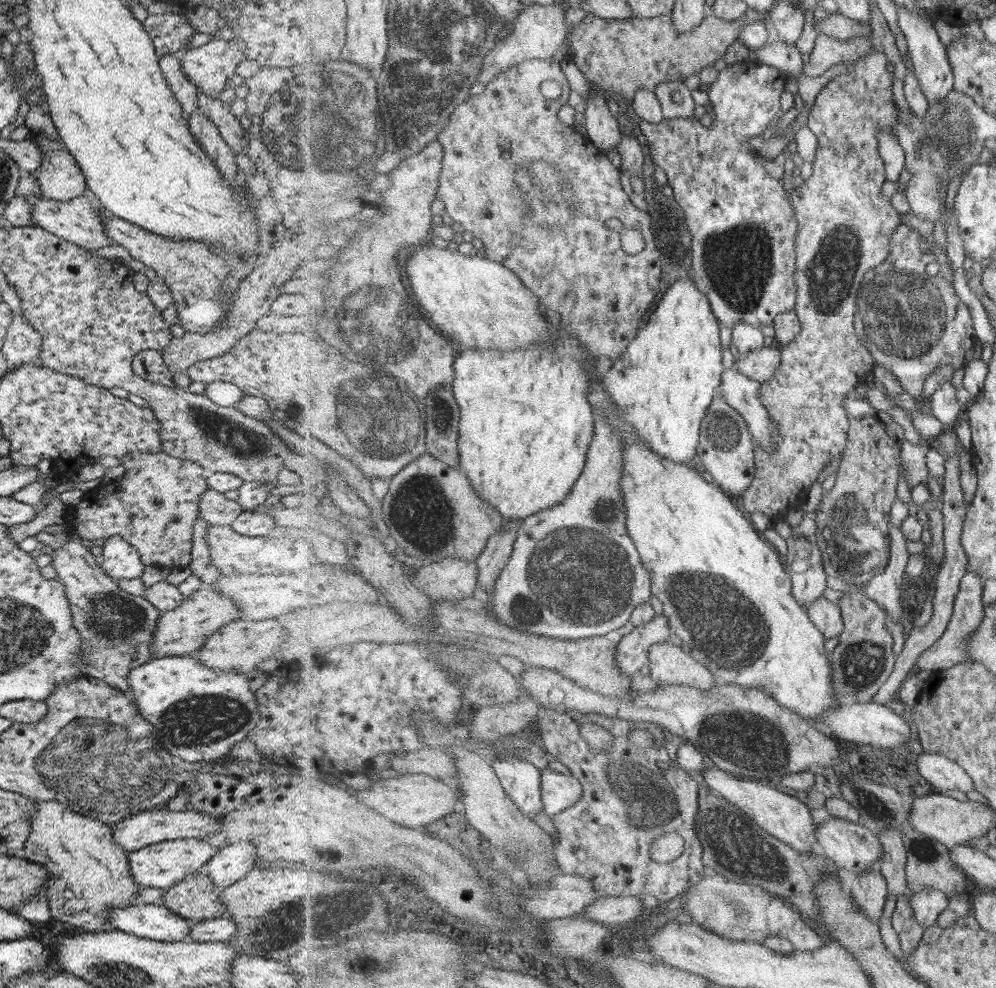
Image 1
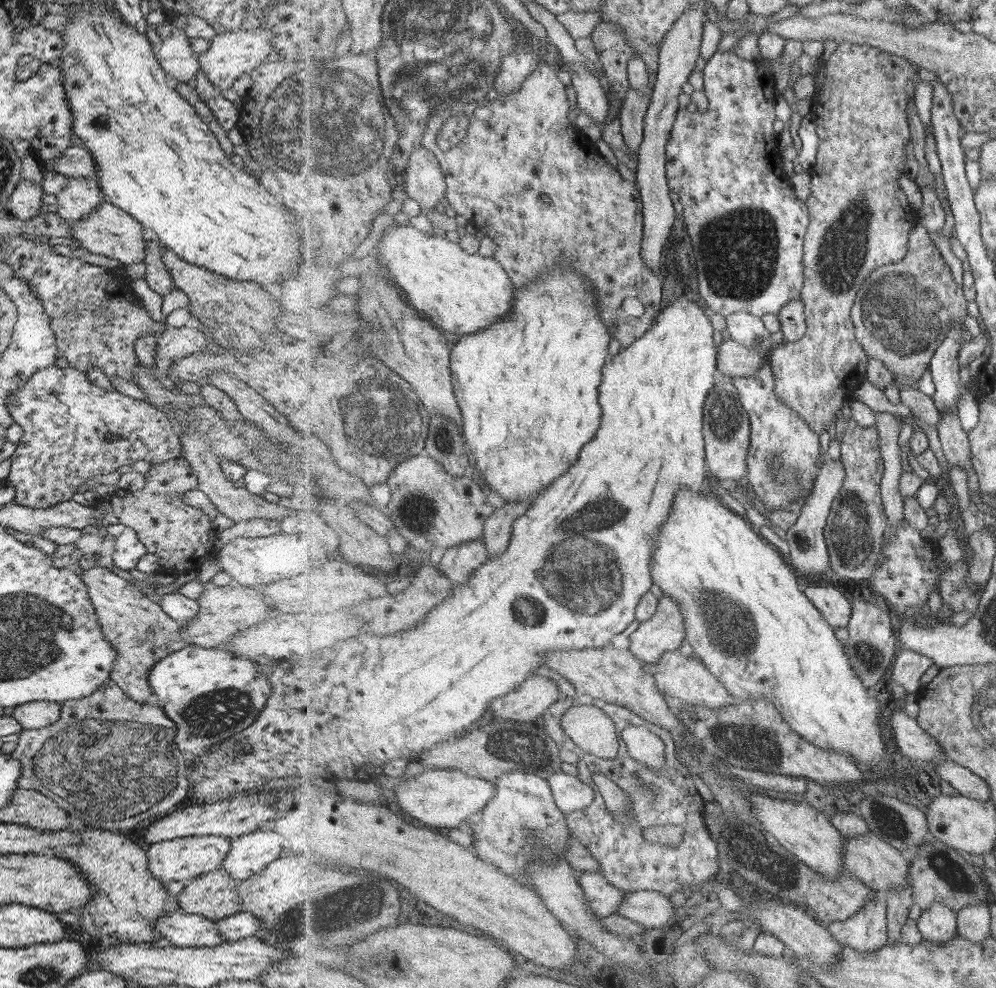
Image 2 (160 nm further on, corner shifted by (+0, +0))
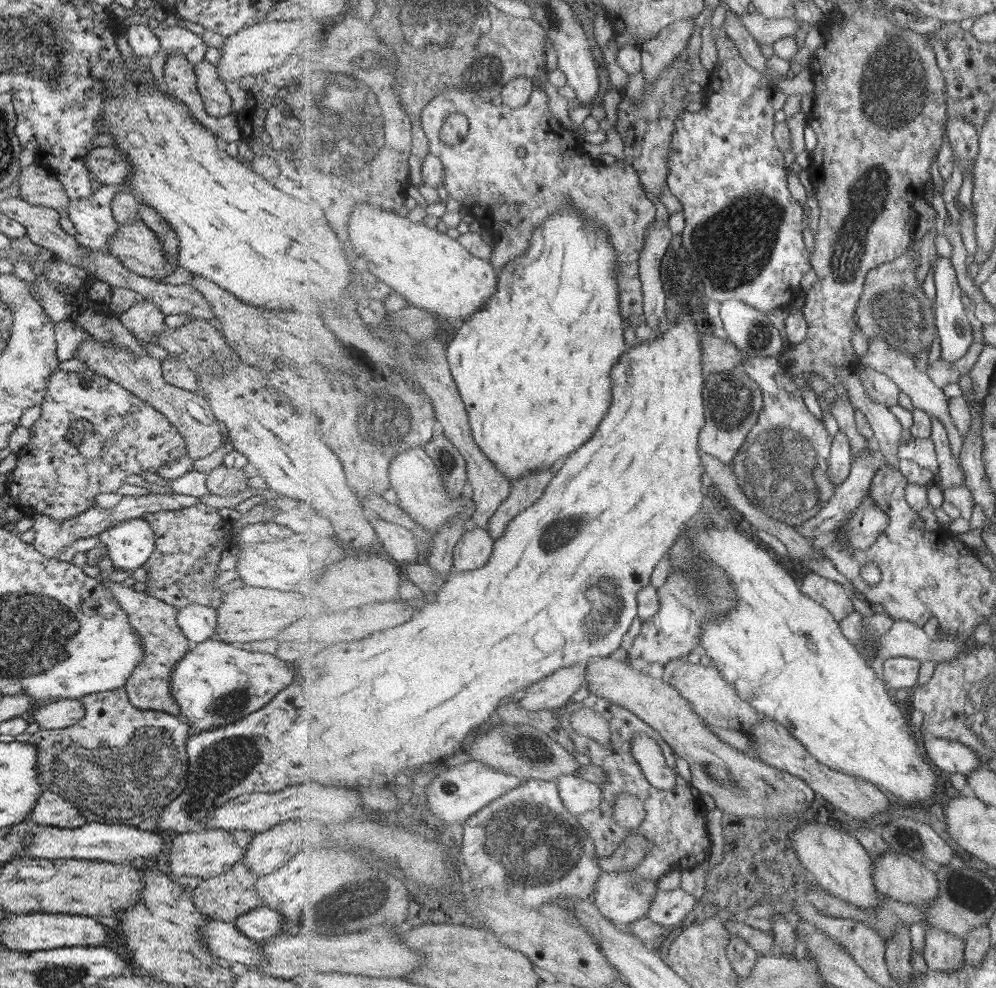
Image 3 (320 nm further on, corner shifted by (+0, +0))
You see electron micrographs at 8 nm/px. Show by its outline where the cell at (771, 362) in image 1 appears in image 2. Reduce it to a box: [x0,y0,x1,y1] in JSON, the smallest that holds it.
[719,339,768,378]

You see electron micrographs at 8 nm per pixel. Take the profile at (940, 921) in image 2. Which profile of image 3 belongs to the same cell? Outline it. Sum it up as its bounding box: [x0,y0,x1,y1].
[923,927,966,971]

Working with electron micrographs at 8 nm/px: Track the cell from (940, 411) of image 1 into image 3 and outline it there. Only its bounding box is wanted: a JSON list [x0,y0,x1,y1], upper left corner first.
[934,256,975,363]

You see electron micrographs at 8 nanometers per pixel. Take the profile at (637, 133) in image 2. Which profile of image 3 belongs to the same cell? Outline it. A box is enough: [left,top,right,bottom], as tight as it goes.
[642,18,696,86]

